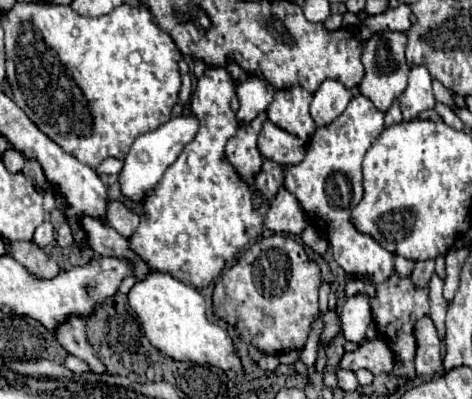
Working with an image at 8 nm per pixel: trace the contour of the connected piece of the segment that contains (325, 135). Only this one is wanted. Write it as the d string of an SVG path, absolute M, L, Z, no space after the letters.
M354 97L352 105L328 127L316 129L312 141L308 143L306 157L296 167L284 169L284 185L294 193L306 211L308 219L322 229L332 245L336 263L348 275L370 273L374 283L388 279L394 271L394 255L382 249L370 235L360 233L352 223L352 209L362 201L362 157L368 151L368 145L384 129L384 113L368 99Z

